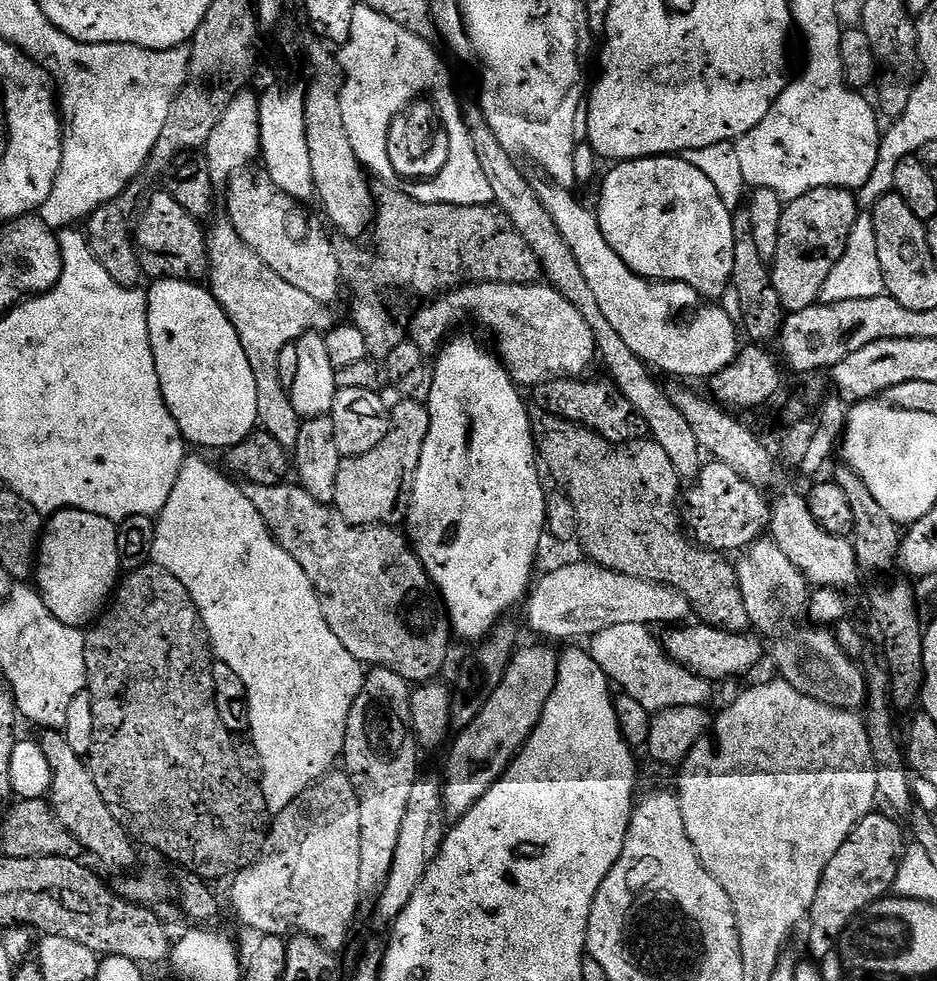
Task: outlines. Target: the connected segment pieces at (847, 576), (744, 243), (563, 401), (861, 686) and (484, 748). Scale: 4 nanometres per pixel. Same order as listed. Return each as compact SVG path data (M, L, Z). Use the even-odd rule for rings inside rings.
M792 490L785 492L771 503L772 516L769 520L769 535L782 550L782 554L807 578L811 587L820 590L841 590L855 584L860 578L857 556L849 539L832 536L822 531L810 513L807 497Z
M740 210L733 215L734 226L734 270L730 281L731 291L736 291L736 304L740 307L738 324L743 335L749 336L749 341L764 346L768 339L775 337L784 324L786 315L784 307L780 304L778 294L772 288L772 273L769 261L758 254L758 246L754 246L754 230L750 230L750 214Z
M557 378L546 384L538 384L534 389L535 407L546 410L551 416L557 416L570 424L580 424L597 432L603 440L608 440L617 446L632 444L635 440L642 440L648 436L648 427L644 419L639 416L626 402L623 394L611 382L605 384L584 384L580 378Z
M807 626L808 628L784 628L780 637L770 644L770 660L776 663L779 679L785 680L790 686L794 686L802 694L812 696L823 704L831 704L833 708L845 710L860 710L865 707L868 698L868 685L865 673L860 672L859 663L854 662L853 657L846 655L836 642L836 636L824 626Z
M521 647L508 664L502 682L498 682L498 690L490 694L486 706L470 722L468 728L459 733L456 741L453 739L452 753L448 756L448 765L442 771L444 785L444 815L449 821L455 822L469 812L494 786L494 782L503 776L508 765L516 758L516 753L528 741L528 735L538 726L542 718L542 710L550 698L556 685L556 661L558 659L555 647L524 648Z

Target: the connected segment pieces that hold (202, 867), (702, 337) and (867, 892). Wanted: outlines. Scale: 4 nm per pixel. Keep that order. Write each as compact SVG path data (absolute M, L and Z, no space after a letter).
M151 562L127 573L119 581L106 611L87 629L84 653L88 671L86 691L91 694L94 706L94 746L90 746L86 763L88 772L94 778L94 786L98 786L98 794L102 794L102 802L106 802L110 814L114 814L114 818L128 831L133 841L140 843L141 840L146 847L161 852L166 859L181 864L181 869L194 872L203 880L215 882L223 876L231 878L237 872L248 868L259 858L260 851L264 849L270 827L270 813L259 783L242 774L238 766L237 745L232 744L233 733L229 732L226 726L222 726L222 718L218 718L212 677L214 657L208 643L208 634L204 631L200 611L194 606L186 586L182 586L182 582L178 582L178 578L170 574L170 570L162 570L162 566Z
M555 182L543 183L537 183L535 189L546 214L550 214L558 234L566 240L570 254L586 278L586 286L590 286L602 314L606 314L606 322L618 330L622 342L626 342L640 360L653 369L661 368L672 376L689 376L692 380L717 376L723 368L736 361L742 343L737 321L733 317L731 320L720 308L700 308L689 318L688 324L679 320L680 312L672 305L669 285L646 280L630 270L626 262L614 254L610 242L606 242L595 211L579 204L569 189Z
M873 812L858 824L841 849L827 863L822 878L819 879L818 891L808 912L808 950L809 956L821 962L828 954L835 951L838 938L845 935L852 921L873 904L881 900L892 889L896 872L901 864L906 847L906 834L890 818Z

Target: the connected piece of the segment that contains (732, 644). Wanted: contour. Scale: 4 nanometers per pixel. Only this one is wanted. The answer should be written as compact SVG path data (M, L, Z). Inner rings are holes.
M697 624L692 628L680 626L671 629L662 643L668 657L678 666L690 670L694 675L701 676L709 682L716 680L728 680L731 676L740 676L748 672L760 659L765 659L766 644L763 644L755 633L734 633L712 628L705 624Z

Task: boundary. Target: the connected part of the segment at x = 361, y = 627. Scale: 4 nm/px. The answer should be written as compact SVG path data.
M281 482L274 486L258 486L257 484L245 483L243 490L246 498L250 498L250 502L254 502L254 510L258 510L258 514L262 514L262 522L266 522L266 526L278 542L278 546L282 546L282 550L286 550L286 554L290 554L290 558L294 558L294 562L298 562L298 566L302 566L302 570L306 570L306 578L310 578L310 582L318 594L318 602L322 606L326 626L330 626L330 630L334 630L338 642L342 642L342 646L346 646L346 650L350 650L350 654L354 654L354 658L359 660L361 664L372 668L394 670L394 674L398 674L413 686L435 681L439 677L436 675L443 670L444 663L448 660L448 647L451 646L452 640L454 641L454 632L446 619L446 608L440 599L439 591L434 587L431 575L424 568L424 563L416 556L407 535L387 524L371 524L365 528L357 528L355 524L346 522L335 507L318 502L306 489L295 483L292 484Z

